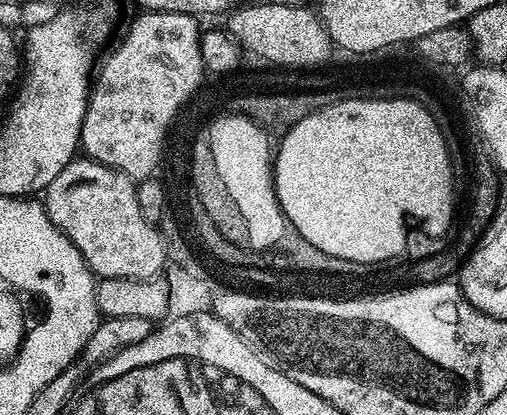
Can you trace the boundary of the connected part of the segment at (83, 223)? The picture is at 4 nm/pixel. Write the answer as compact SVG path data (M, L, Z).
M77 157L43 192L50 221L77 247L92 274L100 279L155 279L165 270L164 243L155 226L142 217L136 189L121 171Z

